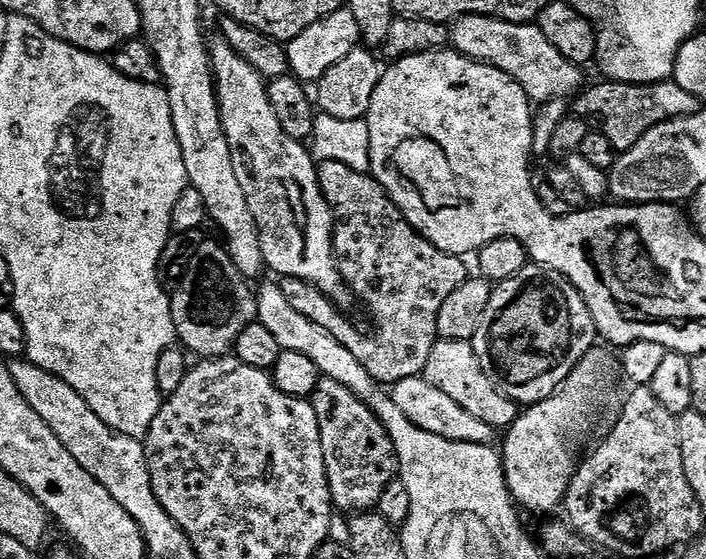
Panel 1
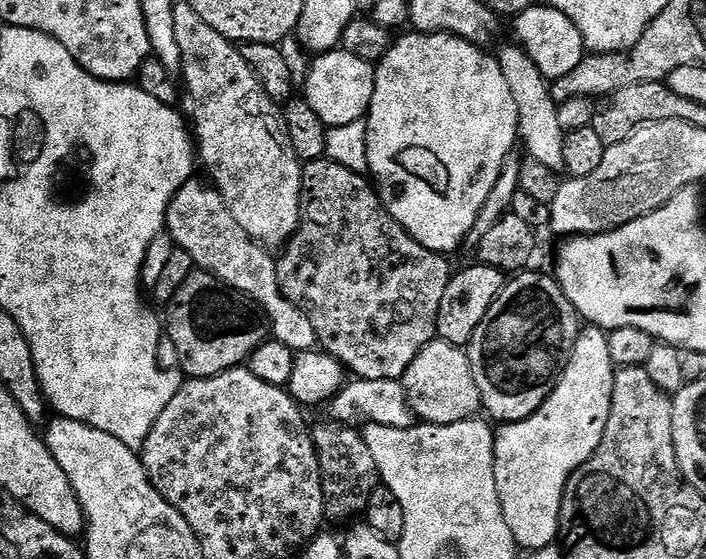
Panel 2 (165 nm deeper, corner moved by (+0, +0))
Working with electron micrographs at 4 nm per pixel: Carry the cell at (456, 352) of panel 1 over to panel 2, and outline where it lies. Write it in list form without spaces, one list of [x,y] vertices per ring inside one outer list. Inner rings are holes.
[[[445,340],[430,341],[418,358],[410,362],[402,383],[413,412],[423,423],[453,424],[473,419],[481,411],[480,391],[474,382],[467,351]]]

